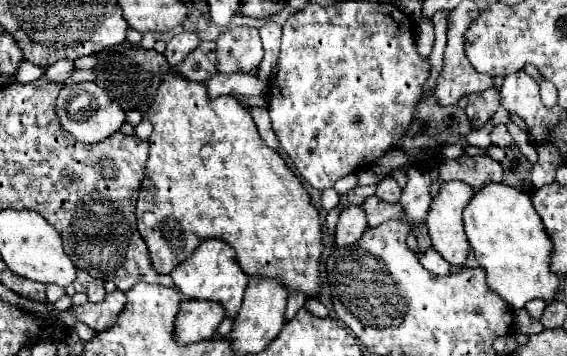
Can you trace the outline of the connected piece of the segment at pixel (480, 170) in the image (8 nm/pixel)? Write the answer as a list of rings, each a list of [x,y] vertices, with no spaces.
[[[460,156],[454,160],[444,160],[440,168],[444,182],[460,180],[470,184],[476,192],[490,182],[502,182],[502,164],[490,156]]]

